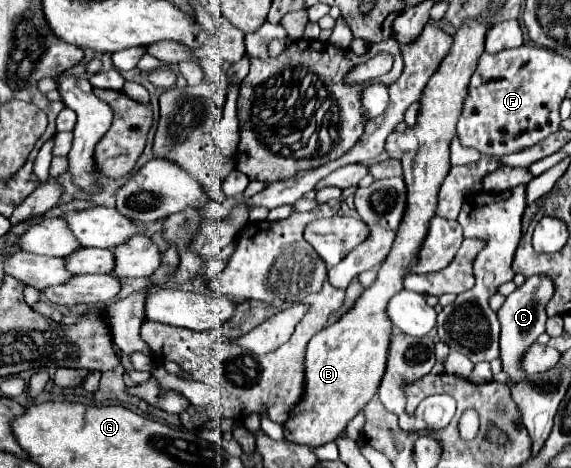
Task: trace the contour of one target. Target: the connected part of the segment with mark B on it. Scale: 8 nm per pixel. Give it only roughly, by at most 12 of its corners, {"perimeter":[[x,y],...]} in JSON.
{"perimeter":[[469,18],[391,132],[407,218],[375,284],[309,340],[287,442],[319,448],[377,394],[385,306],[435,214],[449,142],[489,26]]}

